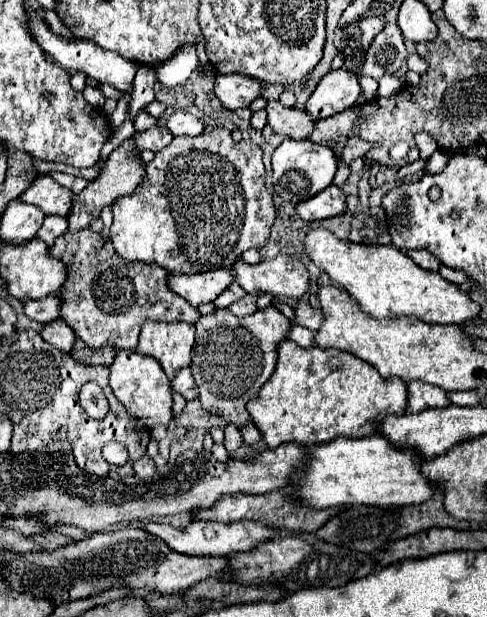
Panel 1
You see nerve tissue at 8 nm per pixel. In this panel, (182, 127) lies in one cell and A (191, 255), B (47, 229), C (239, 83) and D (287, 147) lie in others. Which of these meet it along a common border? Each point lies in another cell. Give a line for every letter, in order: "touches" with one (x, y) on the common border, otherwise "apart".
A: touches (191, 135)
B: apart
C: apart
D: apart

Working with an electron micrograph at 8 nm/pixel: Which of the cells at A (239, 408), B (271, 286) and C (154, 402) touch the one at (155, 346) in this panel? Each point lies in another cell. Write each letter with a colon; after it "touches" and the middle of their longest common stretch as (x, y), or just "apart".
A: touches (193, 345)
B: apart
C: touches (156, 361)

